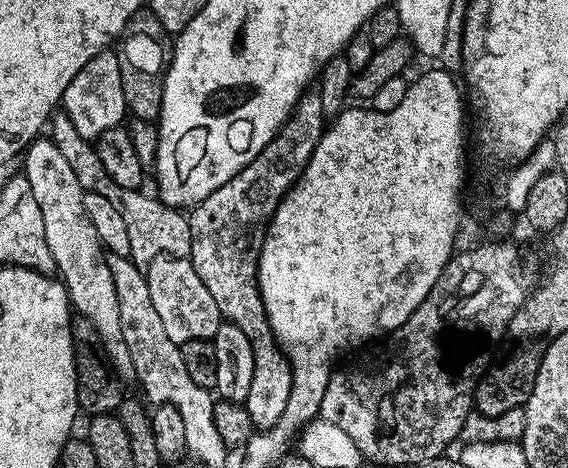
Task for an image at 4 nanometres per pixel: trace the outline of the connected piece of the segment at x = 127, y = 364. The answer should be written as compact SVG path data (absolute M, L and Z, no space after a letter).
M49 138L32 140L26 145L21 156L22 160L27 167L24 169L29 178L29 187L33 190L33 198L37 198L41 219L45 221L45 242L49 242L58 279L62 280L67 288L67 297L71 299L72 309L78 315L89 318L89 322L93 322L97 334L101 334L101 342L105 346L107 357L111 359L111 364L120 380L134 381L136 377L133 359L121 332L117 288L113 284L113 274L107 265L107 256L97 230L93 230L93 222L89 222L89 214L85 214L84 190L81 182L77 182L77 174L73 174L68 160Z

